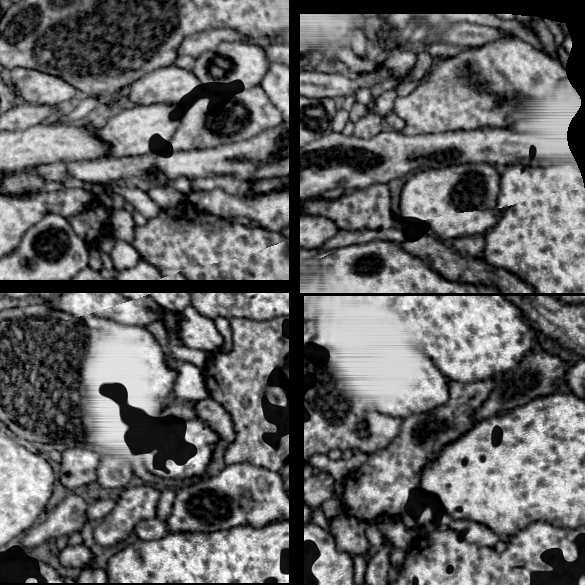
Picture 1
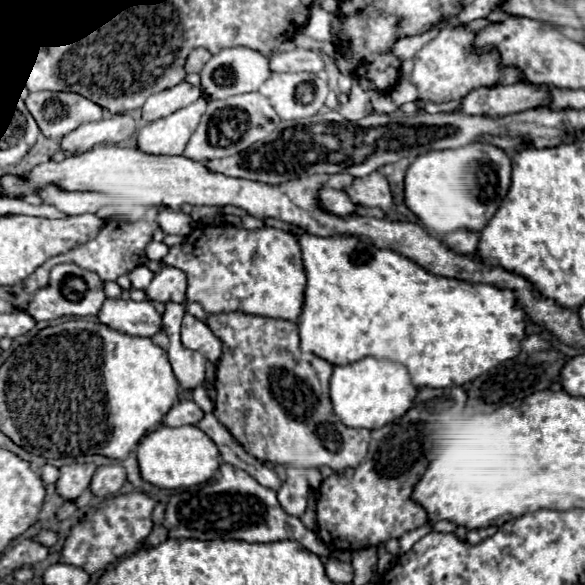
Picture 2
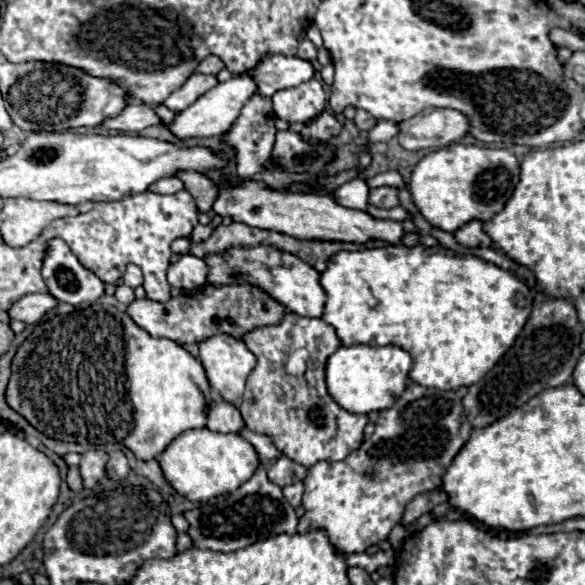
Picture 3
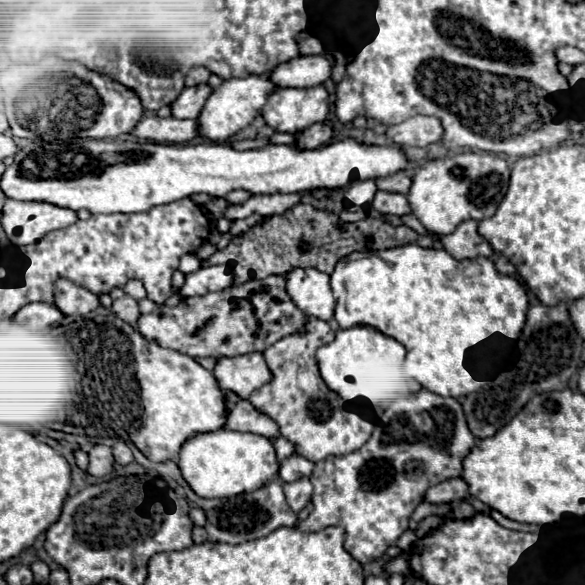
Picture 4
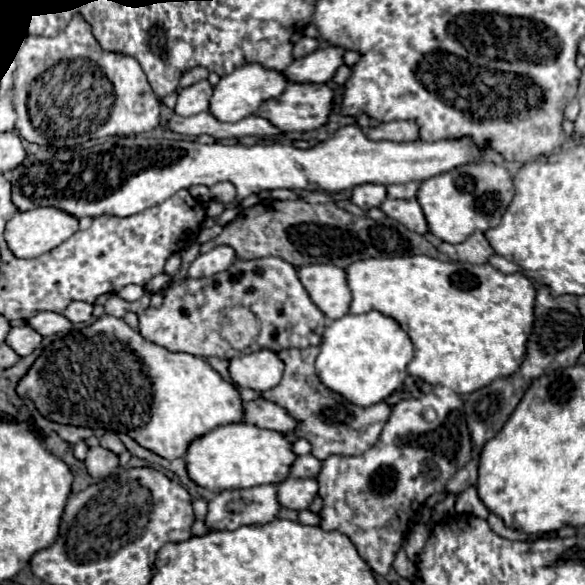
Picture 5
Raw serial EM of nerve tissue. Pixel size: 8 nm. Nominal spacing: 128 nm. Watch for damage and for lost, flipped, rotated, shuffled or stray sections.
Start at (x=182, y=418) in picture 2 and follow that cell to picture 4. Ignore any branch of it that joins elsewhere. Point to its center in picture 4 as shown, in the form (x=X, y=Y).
(x=244, y=417)

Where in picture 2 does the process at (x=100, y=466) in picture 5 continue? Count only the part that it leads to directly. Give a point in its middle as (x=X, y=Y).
(x=74, y=480)

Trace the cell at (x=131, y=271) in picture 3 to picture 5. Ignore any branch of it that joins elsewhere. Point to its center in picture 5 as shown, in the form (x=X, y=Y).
(x=131, y=293)

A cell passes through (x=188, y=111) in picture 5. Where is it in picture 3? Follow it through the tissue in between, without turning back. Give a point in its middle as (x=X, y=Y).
(x=185, y=97)

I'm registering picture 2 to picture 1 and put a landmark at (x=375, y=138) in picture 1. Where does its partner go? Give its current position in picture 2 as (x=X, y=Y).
(x=370, y=118)

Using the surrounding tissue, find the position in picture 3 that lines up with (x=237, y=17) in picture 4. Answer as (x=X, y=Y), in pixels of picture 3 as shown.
(x=249, y=8)

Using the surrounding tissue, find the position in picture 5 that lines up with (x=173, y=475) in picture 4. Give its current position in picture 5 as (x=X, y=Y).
(x=166, y=470)

